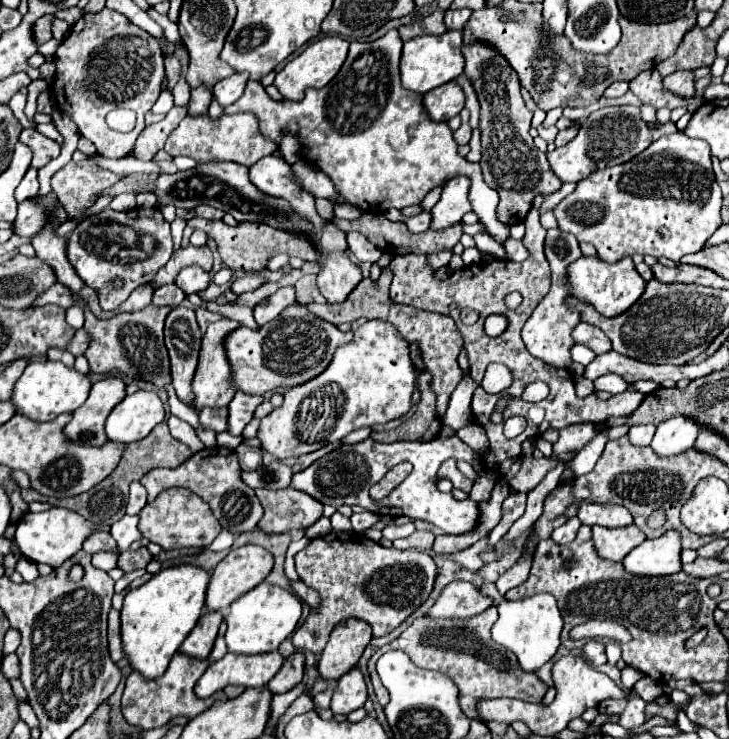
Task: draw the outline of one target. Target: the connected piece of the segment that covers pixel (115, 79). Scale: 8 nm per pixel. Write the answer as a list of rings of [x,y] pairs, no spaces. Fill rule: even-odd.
[[[103,8],[97,14],[81,16],[73,24],[69,36],[51,56],[51,62],[57,68],[51,84],[57,108],[71,116],[79,134],[89,138],[101,156],[123,158],[145,128],[143,116],[151,110],[161,92],[165,68],[157,40],[135,26],[127,16]],[[115,108],[131,108],[137,112],[137,124],[129,134],[115,132],[105,124],[105,116]]]

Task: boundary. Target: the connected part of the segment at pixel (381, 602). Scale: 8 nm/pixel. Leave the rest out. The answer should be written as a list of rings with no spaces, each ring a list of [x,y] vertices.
[[[329,532],[327,536],[311,540],[311,544],[305,550],[295,554],[295,566],[297,566],[297,574],[299,574],[301,582],[319,594],[321,606],[311,608],[307,620],[291,636],[291,642],[293,642],[295,650],[309,650],[313,654],[319,654],[323,650],[323,644],[327,642],[335,624],[339,624],[345,618],[359,618],[359,620],[367,622],[373,628],[373,636],[389,634],[401,622],[405,622],[429,598],[435,578],[437,578],[437,566],[427,552],[385,548],[385,546],[369,540],[367,536],[355,534],[355,532]]]

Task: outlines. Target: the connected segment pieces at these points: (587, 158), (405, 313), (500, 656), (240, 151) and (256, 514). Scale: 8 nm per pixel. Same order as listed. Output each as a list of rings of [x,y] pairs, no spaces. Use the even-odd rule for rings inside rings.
[[[615,106],[615,108],[601,108],[593,112],[579,128],[579,134],[565,146],[555,148],[553,152],[547,152],[547,160],[551,164],[551,170],[561,178],[563,182],[579,182],[587,178],[595,170],[603,170],[609,166],[617,166],[623,162],[629,162],[637,154],[641,154],[649,144],[659,140],[661,136],[669,136],[677,132],[677,126],[673,122],[661,124],[655,128],[655,132],[647,130],[645,122],[639,116],[637,106]]]
[[[385,268],[381,272],[381,278],[377,280],[377,284],[373,284],[369,278],[363,278],[361,284],[357,284],[355,292],[345,302],[341,302],[341,304],[305,304],[305,308],[311,314],[315,314],[317,318],[321,318],[325,322],[331,322],[335,326],[339,326],[341,322],[353,322],[361,316],[365,316],[367,320],[369,318],[379,318],[379,320],[385,320],[385,322],[393,324],[407,342],[415,342],[419,346],[421,358],[425,362],[425,370],[431,374],[431,384],[429,386],[437,396],[437,414],[443,418],[455,386],[465,376],[465,372],[459,368],[459,362],[457,362],[457,356],[463,348],[461,334],[457,332],[455,320],[451,316],[435,314],[435,312],[427,312],[427,310],[419,310],[419,308],[413,308],[413,306],[393,302],[389,298],[391,276],[393,276],[391,270]],[[353,304],[355,304],[355,318],[353,318]]]
[[[489,606],[485,612],[469,618],[469,620],[415,618],[413,624],[399,638],[385,644],[369,658],[367,668],[369,668],[369,676],[371,676],[379,704],[387,706],[389,694],[375,672],[375,662],[379,660],[381,654],[385,654],[389,650],[403,650],[407,656],[411,656],[411,662],[415,666],[447,674],[459,688],[459,706],[467,718],[477,718],[475,702],[481,698],[507,696],[507,698],[519,698],[525,702],[541,702],[549,686],[543,680],[539,680],[537,674],[521,672],[521,668],[517,668],[517,660],[513,660],[513,654],[505,652],[505,648],[501,648],[499,644],[493,644],[491,626],[495,624],[495,620],[497,620],[495,606]]]
[[[223,114],[219,122],[211,122],[209,116],[191,118],[185,116],[181,124],[169,134],[165,142],[165,152],[171,156],[187,156],[193,158],[197,163],[210,162],[213,158],[217,160],[231,160],[245,166],[251,166],[257,162],[257,158],[269,156],[277,150],[277,146],[271,140],[265,140],[257,128],[257,118],[253,114]]]
[[[203,448],[201,452],[193,454],[189,460],[185,460],[181,466],[169,470],[169,468],[157,468],[151,470],[145,478],[141,478],[141,484],[147,488],[147,500],[155,500],[155,496],[173,486],[187,488],[201,496],[213,510],[213,516],[221,522],[225,530],[231,530],[233,534],[249,532],[257,526],[257,522],[263,516],[263,506],[255,496],[255,490],[247,486],[241,478],[241,466],[237,460],[237,454],[227,448]]]

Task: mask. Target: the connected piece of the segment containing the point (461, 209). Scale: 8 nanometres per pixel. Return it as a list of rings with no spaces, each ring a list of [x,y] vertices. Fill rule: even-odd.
[[[457,176],[445,182],[439,202],[431,210],[431,230],[443,230],[457,222],[461,222],[463,214],[471,212],[471,204],[467,198],[469,178]]]

